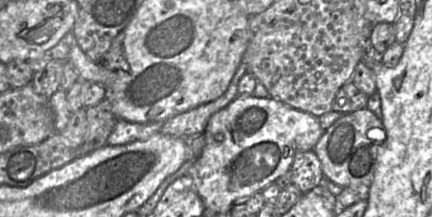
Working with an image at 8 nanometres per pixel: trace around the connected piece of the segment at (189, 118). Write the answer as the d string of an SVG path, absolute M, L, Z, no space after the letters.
M241 62L224 94L214 101L171 117L163 123L161 133L174 137L185 135L198 136L202 134L210 117L219 110L227 107L239 95L239 80L246 72L246 64Z

